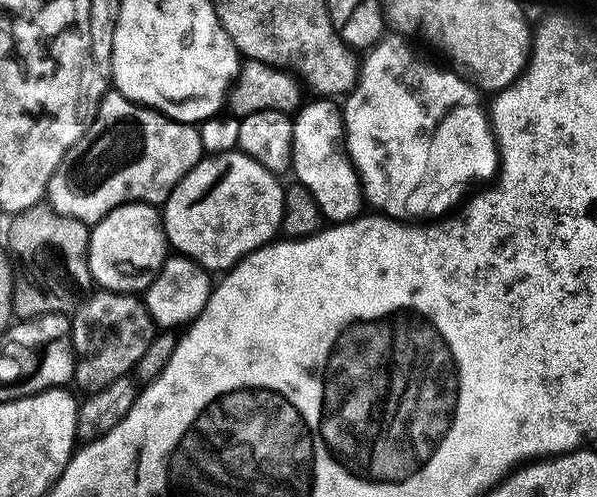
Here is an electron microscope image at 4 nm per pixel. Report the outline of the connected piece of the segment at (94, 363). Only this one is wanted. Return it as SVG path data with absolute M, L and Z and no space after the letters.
M94 291L88 299L77 305L71 316L71 323L75 357L72 383L78 384L85 394L103 390L103 386L111 386L111 382L129 376L133 367L139 362L139 358L143 358L147 346L151 346L155 335L155 325L151 314L145 308L144 299L127 292Z

